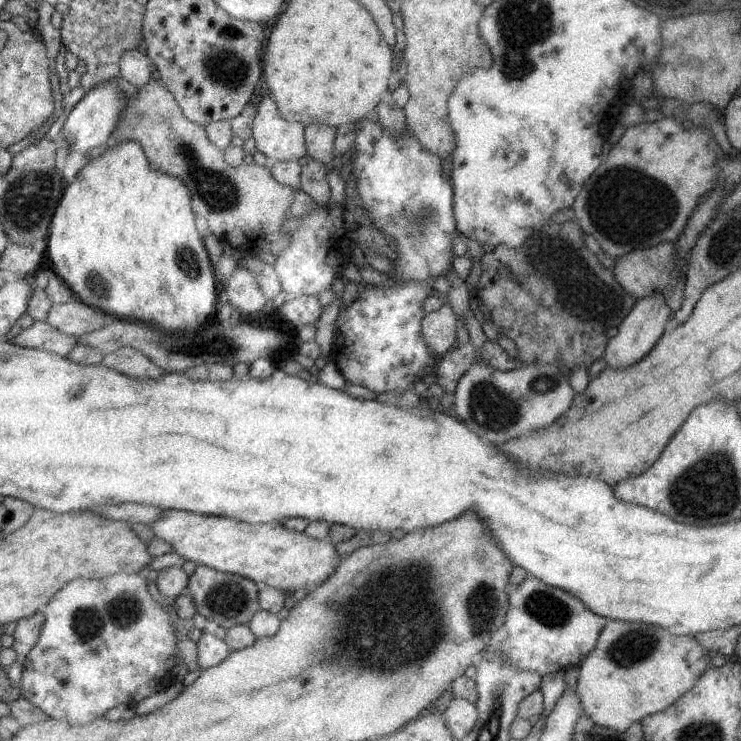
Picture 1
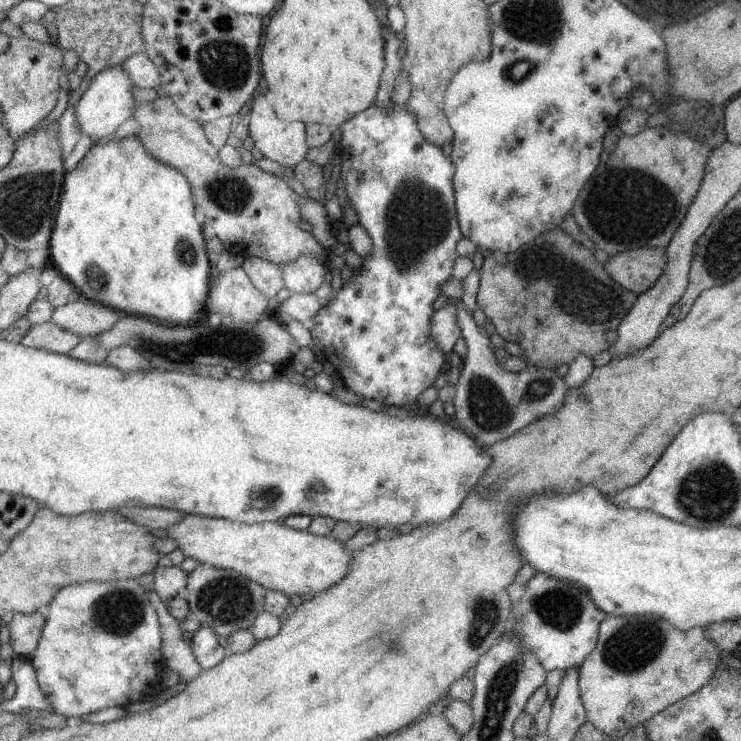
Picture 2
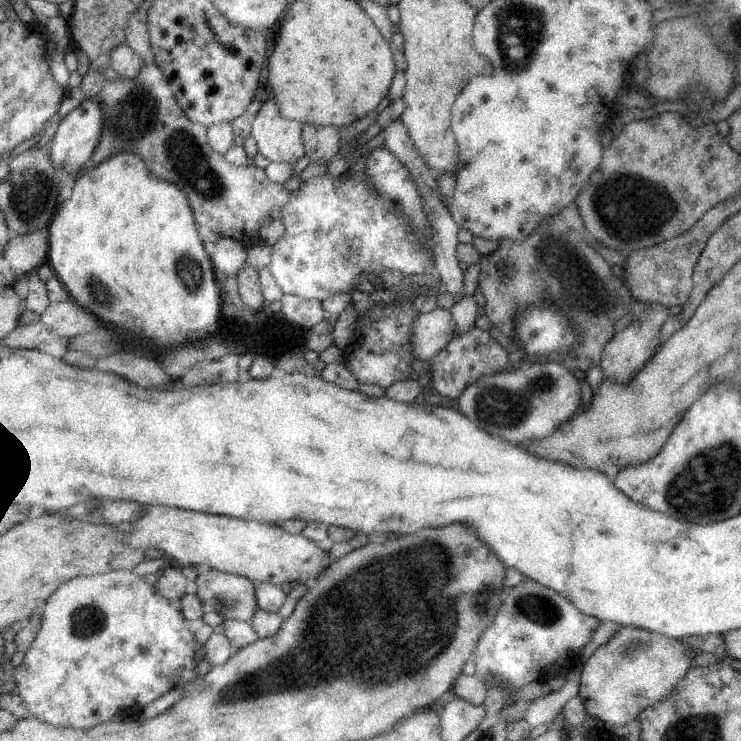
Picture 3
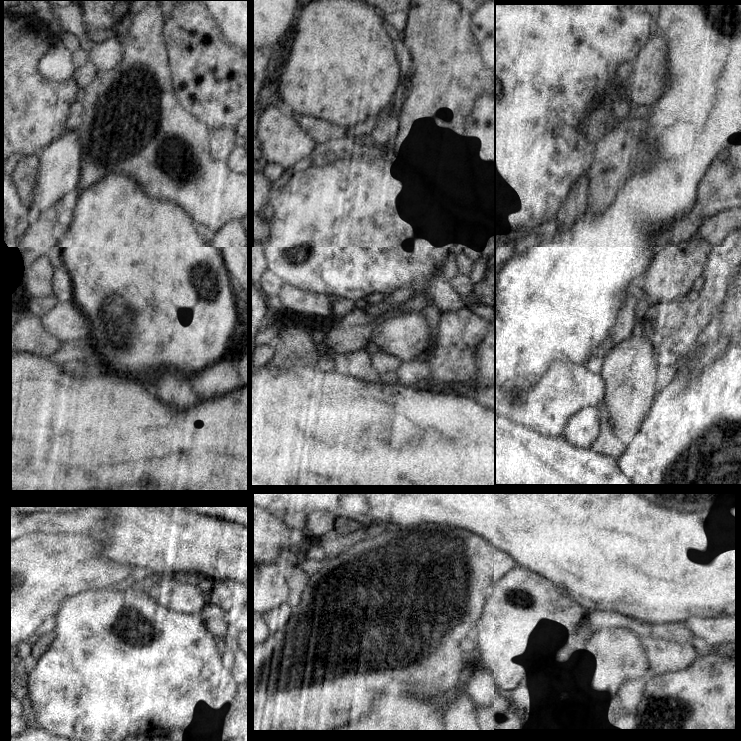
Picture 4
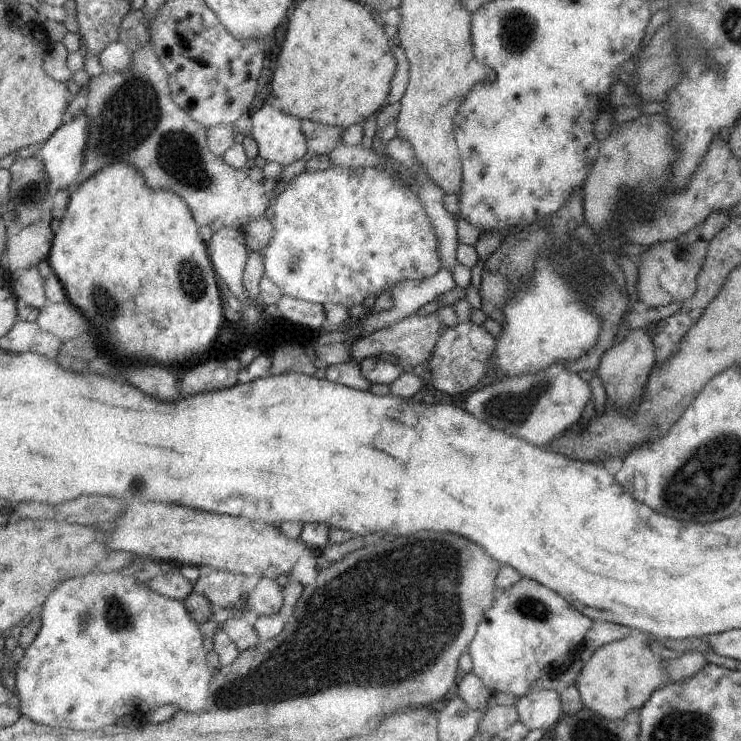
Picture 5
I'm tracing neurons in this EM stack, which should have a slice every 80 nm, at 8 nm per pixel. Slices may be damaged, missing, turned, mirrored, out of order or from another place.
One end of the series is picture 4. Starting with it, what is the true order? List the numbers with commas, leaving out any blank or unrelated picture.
4, 5, 3, 1, 2

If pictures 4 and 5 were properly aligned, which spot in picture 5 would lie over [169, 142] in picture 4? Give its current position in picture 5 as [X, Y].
[166, 142]

